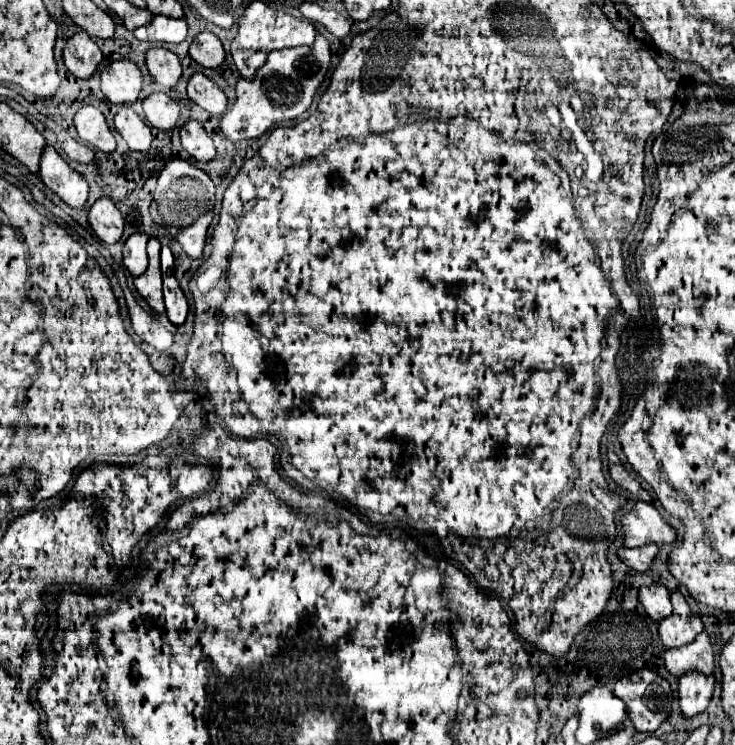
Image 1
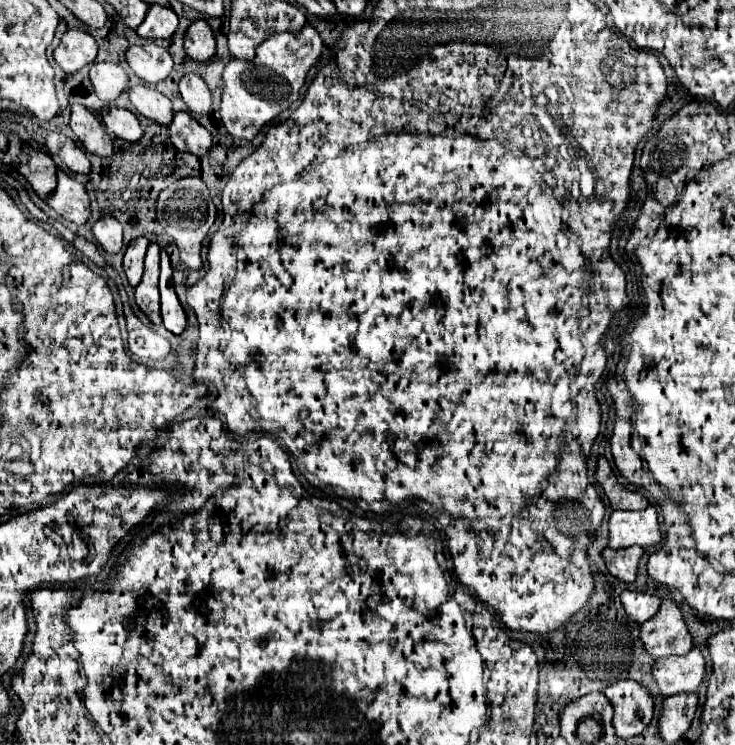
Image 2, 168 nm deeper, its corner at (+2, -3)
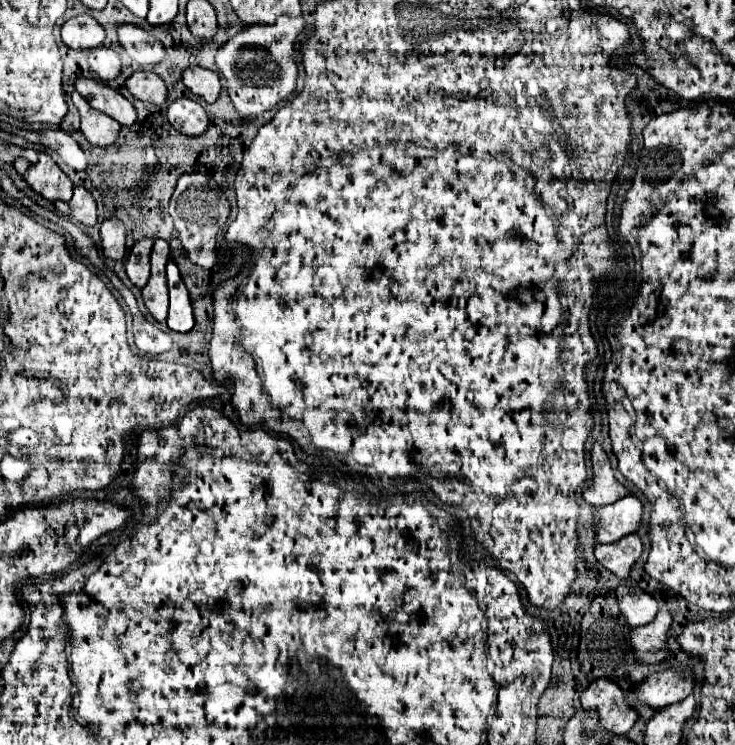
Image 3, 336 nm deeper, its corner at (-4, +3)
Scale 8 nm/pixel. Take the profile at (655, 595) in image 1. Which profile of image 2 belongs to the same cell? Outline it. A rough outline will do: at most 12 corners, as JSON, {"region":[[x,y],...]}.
{"region":[[625,590],[627,614],[639,624],[661,606],[661,598]]}

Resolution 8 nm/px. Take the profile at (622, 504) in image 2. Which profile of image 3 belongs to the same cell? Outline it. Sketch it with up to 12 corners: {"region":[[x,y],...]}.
{"region":[[595,442],[593,486],[583,490],[591,506],[607,506],[629,490],[613,476],[609,456]]}

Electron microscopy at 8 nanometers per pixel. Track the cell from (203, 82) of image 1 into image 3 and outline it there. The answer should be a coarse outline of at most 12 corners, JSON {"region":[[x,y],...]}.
{"region":[[201,66],[185,68],[181,80],[191,94],[215,102],[219,76]]}

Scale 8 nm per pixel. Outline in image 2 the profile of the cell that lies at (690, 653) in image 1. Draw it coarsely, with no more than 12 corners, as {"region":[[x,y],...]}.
{"region":[[699,648],[657,658],[653,676],[663,696],[695,692],[705,678]]}

